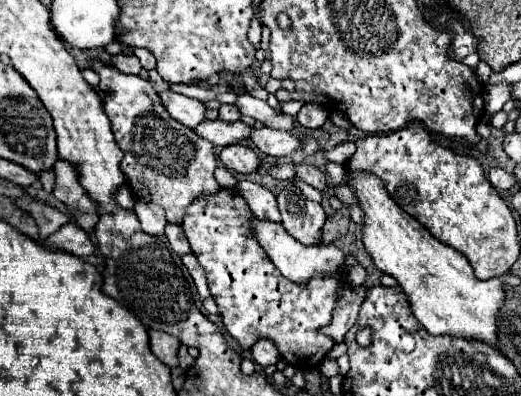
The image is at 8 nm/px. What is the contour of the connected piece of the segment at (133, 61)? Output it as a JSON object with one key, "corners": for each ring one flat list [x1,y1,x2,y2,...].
{"corners":[[114,55,110,59,110,65,118,67,118,71,126,73,126,75,138,75,142,71,140,61,134,55,130,55,130,57,126,57,126,55]]}

